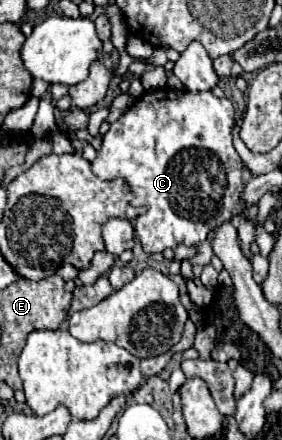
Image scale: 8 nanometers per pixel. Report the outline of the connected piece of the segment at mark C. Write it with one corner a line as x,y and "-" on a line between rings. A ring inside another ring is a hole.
164,87
164,89
156,89
156,91
148,91
144,93
116,123
110,125
110,131
102,137
102,147
96,155
96,159
92,161
92,171
104,179
104,181
112,181
112,179
124,179
126,185
130,187
134,199
132,199
132,205
136,207
144,207
146,213
138,215
136,217
136,225
134,225
134,233
136,233
136,239
140,241
142,249
146,253
156,253
156,251
164,251
166,247
170,249
176,249
180,243
186,243
186,245
194,245
194,243
202,243
206,241
208,233
214,231
216,227
220,227
222,223
228,223
232,221
232,209
240,203
240,193
244,191
244,181
242,181
242,175
244,175
244,165
242,165
242,159
238,157
236,149
232,147
232,125
234,125
234,107
232,103
226,99
226,97
216,97
212,93
190,93
186,89
170,89
170,87

